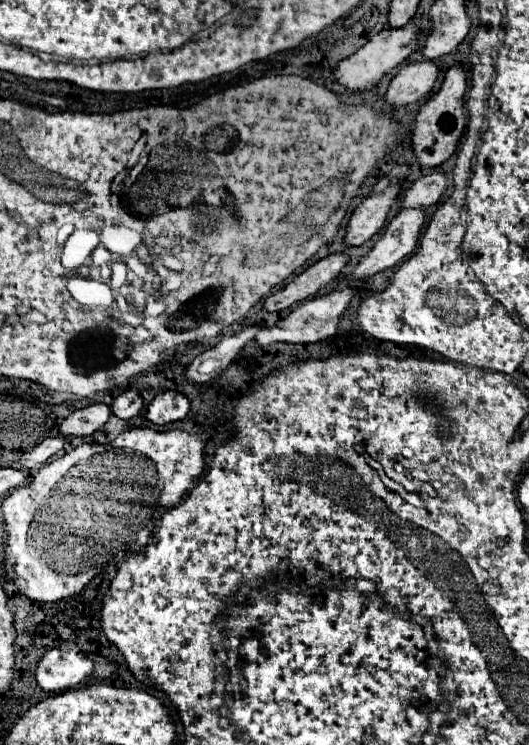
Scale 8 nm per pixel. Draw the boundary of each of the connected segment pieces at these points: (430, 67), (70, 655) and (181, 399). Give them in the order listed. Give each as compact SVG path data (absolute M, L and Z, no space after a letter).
M421 60L403 66L389 84L387 102L393 106L411 104L427 98L439 78L439 68L433 60Z
M63 642L49 650L37 666L37 684L49 692L59 694L79 686L93 672L93 662L73 642Z
M167 390L153 398L153 402L147 408L147 418L155 424L169 424L169 422L185 418L189 412L189 406L191 404L185 394Z

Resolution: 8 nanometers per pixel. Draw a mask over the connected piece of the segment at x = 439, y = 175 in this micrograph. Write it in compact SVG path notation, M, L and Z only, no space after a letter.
M435 168L421 176L413 186L405 192L403 206L419 208L419 206L433 206L441 200L443 192L447 190L447 174L441 168Z

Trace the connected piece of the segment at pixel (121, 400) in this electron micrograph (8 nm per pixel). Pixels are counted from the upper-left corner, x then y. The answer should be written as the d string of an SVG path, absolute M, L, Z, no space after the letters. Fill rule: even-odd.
M127 390L115 398L111 412L123 420L129 420L129 418L137 416L141 408L143 408L143 398L135 390Z

